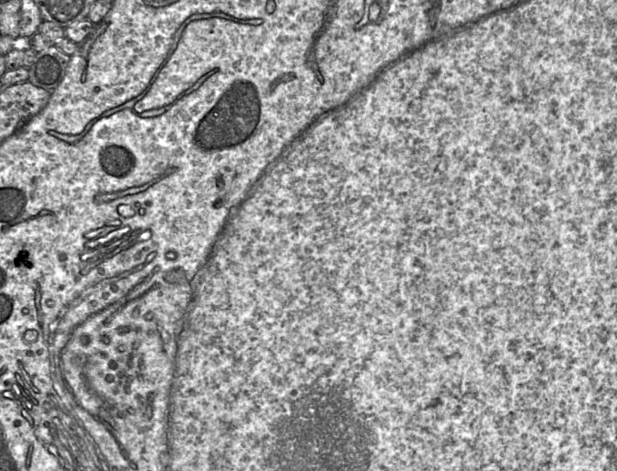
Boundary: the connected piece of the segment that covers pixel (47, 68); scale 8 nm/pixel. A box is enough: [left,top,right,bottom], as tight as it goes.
[28,44,71,92]

